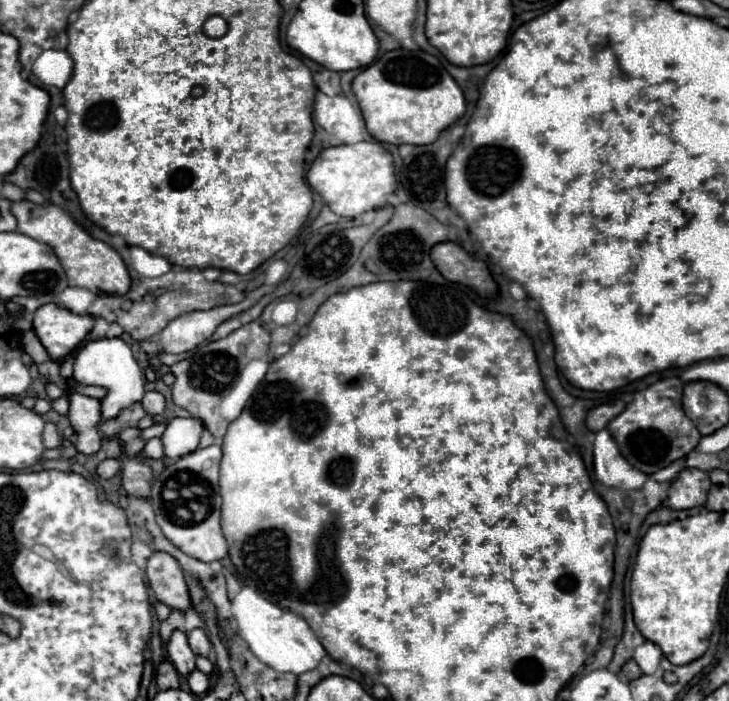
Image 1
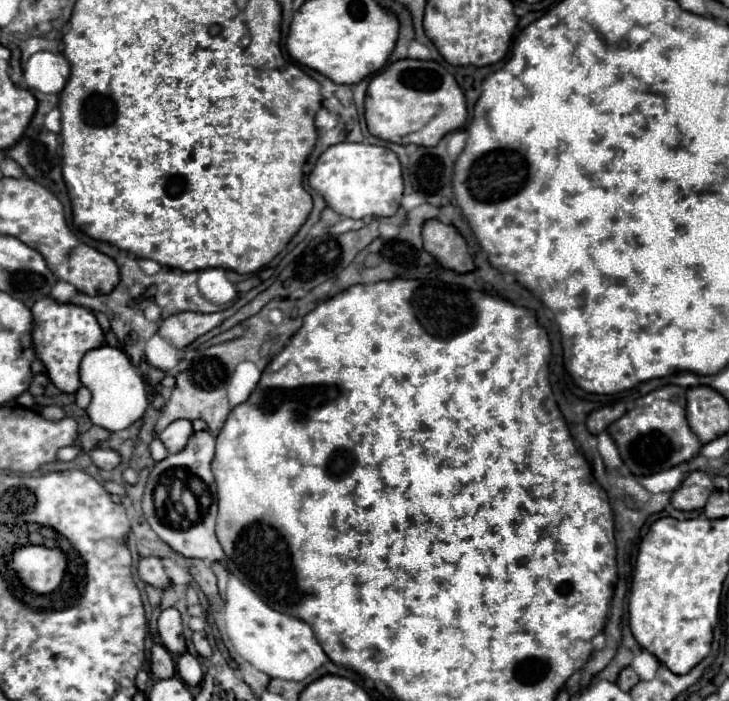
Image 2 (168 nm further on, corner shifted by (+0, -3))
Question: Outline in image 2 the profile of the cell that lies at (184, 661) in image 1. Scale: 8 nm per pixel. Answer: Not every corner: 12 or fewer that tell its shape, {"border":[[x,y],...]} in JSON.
{"border":[[165,608],[157,620],[163,646],[183,654],[185,636],[177,608]]}

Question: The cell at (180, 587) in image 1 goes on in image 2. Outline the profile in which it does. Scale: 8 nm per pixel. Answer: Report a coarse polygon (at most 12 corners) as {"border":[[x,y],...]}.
{"border":[[155,556],[141,558],[137,572],[145,584],[169,586],[169,578]]}

